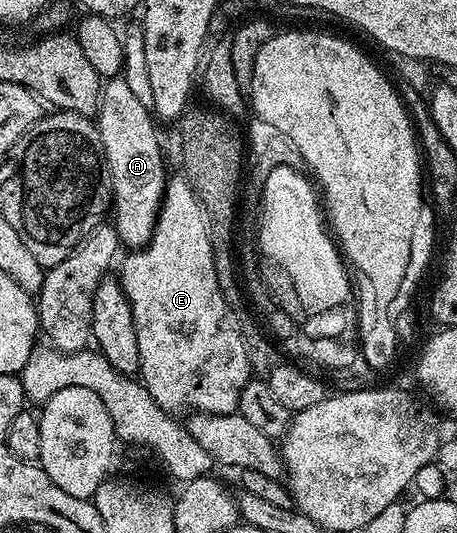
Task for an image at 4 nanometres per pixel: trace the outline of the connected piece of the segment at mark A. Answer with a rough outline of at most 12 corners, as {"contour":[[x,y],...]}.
{"contour":[[103,83],[96,123],[113,226],[127,249],[158,225],[168,171],[151,109]]}

